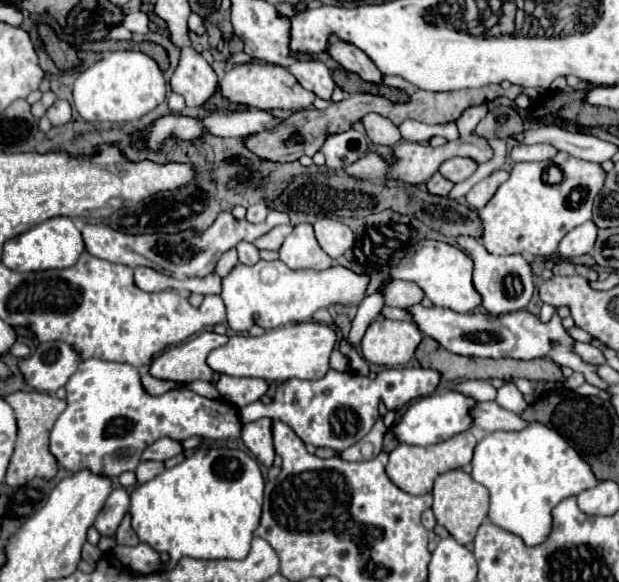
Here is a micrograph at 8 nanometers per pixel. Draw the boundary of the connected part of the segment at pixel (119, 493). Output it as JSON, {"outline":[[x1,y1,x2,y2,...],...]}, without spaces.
{"outline":[[114,488,112,494,108,496,104,508,100,510,94,528,102,534,102,536,110,536,114,538,114,532,118,528,118,524,122,522,122,516,128,512,130,506,130,496,124,488]]}

